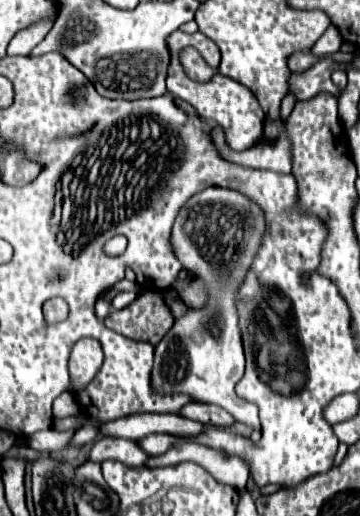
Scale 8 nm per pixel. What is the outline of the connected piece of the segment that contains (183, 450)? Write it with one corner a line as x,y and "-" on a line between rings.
183,442
177,444
173,450
149,458
147,468
161,468
161,466
173,466
179,462
195,462
203,466
211,476
215,476
221,484
229,484
237,490
243,490
247,480
249,480
249,470
245,462
237,456
229,456
223,450
213,450
209,446
199,446
193,442

